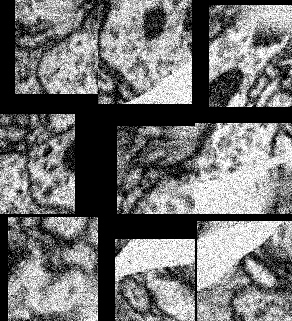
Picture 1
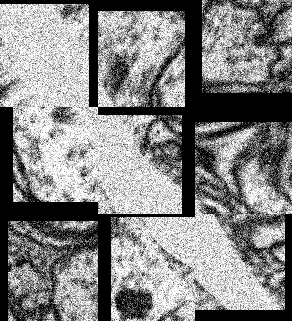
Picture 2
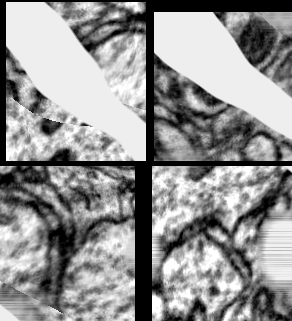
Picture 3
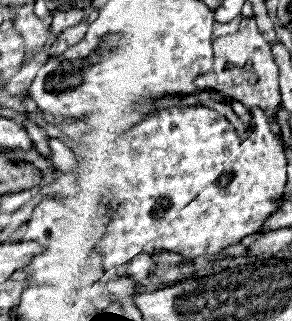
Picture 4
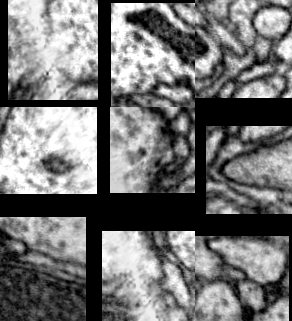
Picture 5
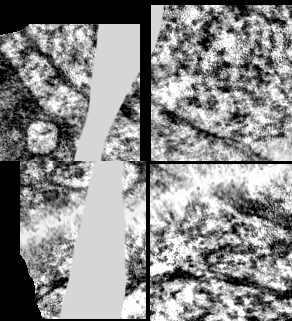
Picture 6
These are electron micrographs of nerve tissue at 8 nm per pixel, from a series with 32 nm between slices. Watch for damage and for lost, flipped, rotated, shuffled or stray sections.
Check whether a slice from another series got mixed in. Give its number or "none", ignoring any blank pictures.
6

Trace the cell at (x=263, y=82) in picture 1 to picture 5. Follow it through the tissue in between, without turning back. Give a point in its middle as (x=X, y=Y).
(x=189, y=16)

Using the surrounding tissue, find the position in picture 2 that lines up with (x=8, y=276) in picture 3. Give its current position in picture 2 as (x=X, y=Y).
(x=90, y=182)

